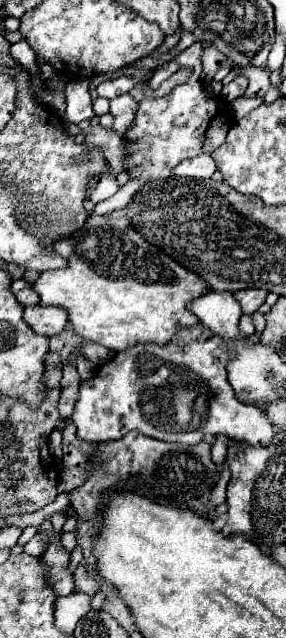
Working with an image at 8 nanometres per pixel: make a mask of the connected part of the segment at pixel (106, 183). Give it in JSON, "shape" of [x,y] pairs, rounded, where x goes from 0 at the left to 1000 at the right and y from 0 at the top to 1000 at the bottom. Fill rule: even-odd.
{"shape":[[[378,265],[378,268],[357,274],[357,281],[350,281],[350,287],[336,290],[336,296],[315,303],[315,312],[322,312],[329,318],[350,318],[350,315],[378,312],[385,306],[399,306],[406,299],[413,299],[413,287],[399,284],[399,271]]]}

